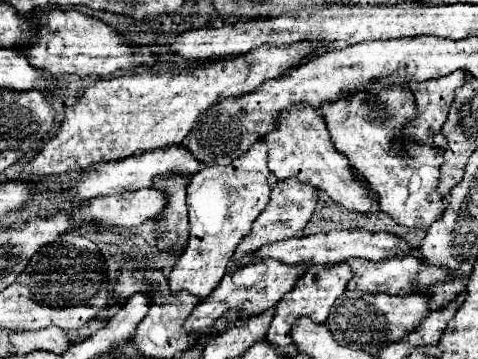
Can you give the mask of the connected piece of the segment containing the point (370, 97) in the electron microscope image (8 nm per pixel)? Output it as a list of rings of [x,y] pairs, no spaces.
[[[389,85],[387,89],[367,89],[363,97],[347,97],[335,105],[323,105],[323,119],[331,139],[343,155],[349,157],[351,167],[361,173],[369,187],[379,195],[381,211],[391,215],[405,227],[429,227],[443,215],[445,203],[437,191],[441,149],[427,149],[427,145],[407,145],[407,157],[399,157],[391,149],[395,129],[415,113],[407,85]]]

